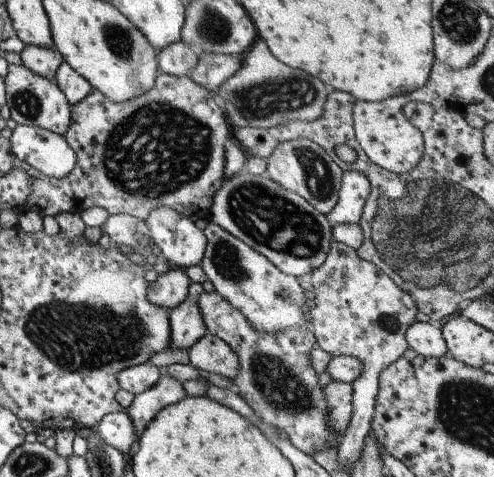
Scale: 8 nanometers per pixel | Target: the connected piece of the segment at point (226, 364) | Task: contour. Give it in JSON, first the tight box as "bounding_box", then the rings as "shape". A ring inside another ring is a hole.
{"bounding_box":[189,333,239,378],"shape":[[[206,333],[189,348],[190,365],[206,372],[233,378],[238,374],[239,356],[225,340]]]}

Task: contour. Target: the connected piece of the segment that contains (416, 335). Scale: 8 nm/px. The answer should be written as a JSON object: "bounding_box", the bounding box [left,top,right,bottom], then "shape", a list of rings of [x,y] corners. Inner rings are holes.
{"bounding_box":[405,321,448,358],"shape":[[[416,321],[405,334],[409,347],[419,355],[438,358],[448,355],[448,347],[440,326],[432,322]]]}

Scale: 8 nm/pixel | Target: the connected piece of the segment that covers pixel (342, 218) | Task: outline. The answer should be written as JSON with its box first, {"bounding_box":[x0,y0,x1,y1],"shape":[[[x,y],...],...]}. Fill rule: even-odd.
{"bounding_box":[326,170,371,224],"shape":[[[355,170],[343,171],[338,202],[326,215],[331,224],[358,223],[370,191],[371,184],[364,173]]]}

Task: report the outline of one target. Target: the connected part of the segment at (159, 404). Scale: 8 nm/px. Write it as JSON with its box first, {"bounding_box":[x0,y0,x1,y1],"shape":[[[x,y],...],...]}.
{"bounding_box":[127,371,186,442],"shape":[[[165,371],[162,372],[156,384],[147,388],[144,392],[135,394],[127,411],[137,430],[137,442],[146,425],[154,420],[160,410],[172,403],[176,404],[186,396],[182,383]]]}

